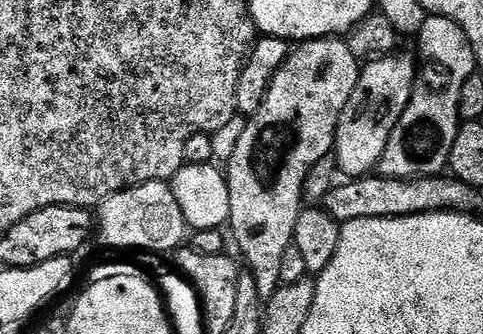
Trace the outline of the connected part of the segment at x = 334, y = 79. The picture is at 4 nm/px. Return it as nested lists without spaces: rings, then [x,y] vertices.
[[[318,37],[315,41],[299,42],[289,52],[286,63],[278,67],[258,111],[254,111],[254,115],[244,121],[238,147],[234,147],[234,155],[230,155],[226,162],[230,191],[228,225],[241,255],[244,256],[243,264],[247,272],[254,275],[261,302],[269,301],[274,291],[281,286],[282,255],[286,255],[286,247],[294,244],[294,231],[304,201],[304,180],[322,158],[333,152],[338,119],[346,103],[350,103],[350,95],[354,95],[361,68],[361,62],[350,51],[347,40]]]

